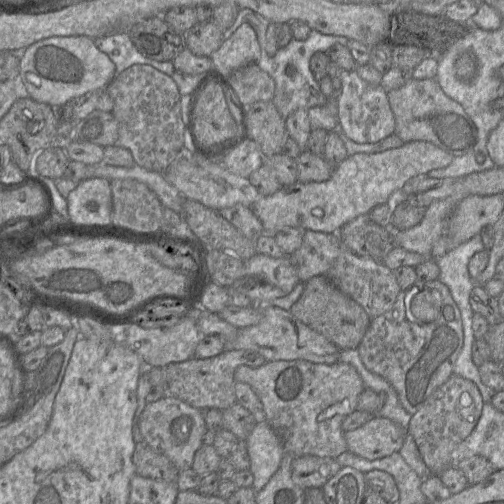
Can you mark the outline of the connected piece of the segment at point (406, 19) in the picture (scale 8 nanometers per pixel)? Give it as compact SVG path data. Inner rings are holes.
M416 11L393 13L387 42L391 46L416 46L428 53L442 54L466 35L468 23L459 23L443 13L431 16Z

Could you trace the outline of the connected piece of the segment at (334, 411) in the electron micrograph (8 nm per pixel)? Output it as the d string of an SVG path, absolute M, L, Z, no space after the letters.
M268 361L257 368L237 367L234 379L250 385L256 393L265 411L265 421L279 436L284 453L294 457L337 458L348 451L342 423L357 410L358 398L365 389L361 376L353 366L343 362Z

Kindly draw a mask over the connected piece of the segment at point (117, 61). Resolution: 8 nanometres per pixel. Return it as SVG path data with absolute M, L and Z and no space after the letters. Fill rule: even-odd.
M116 32L94 39L96 47L115 64L115 76L134 64L147 64L171 76L175 72L172 61L158 62L144 57L132 43L128 32Z

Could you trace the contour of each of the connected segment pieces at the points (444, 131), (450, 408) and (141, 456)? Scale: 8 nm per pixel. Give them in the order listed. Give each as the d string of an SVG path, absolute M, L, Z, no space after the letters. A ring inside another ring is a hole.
M411 78L403 86L387 92L395 118L394 134L404 143L430 142L454 157L469 152L477 141L477 128L462 106L448 97L435 79Z
M452 375L437 388L411 417L408 434L413 437L433 475L440 475L451 465L451 454L474 430L482 412L483 401L477 386L470 380Z
M143 440L135 444L132 461L139 476L166 482L177 481L180 471L168 458L155 452Z

